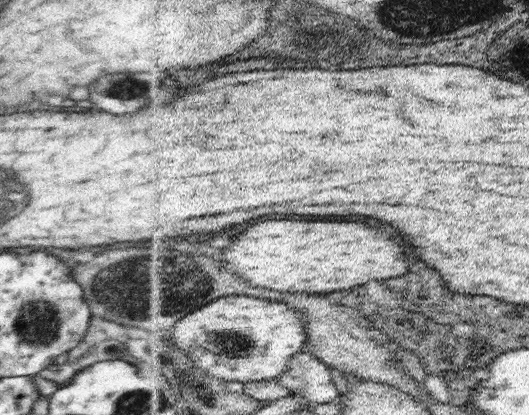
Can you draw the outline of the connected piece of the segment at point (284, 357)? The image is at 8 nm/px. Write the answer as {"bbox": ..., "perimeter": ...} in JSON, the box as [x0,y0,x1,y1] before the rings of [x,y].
{"bbox":[174,295,309,382],"perimeter":[[[229,295],[183,318],[175,327],[174,339],[183,353],[191,352],[191,358],[201,368],[219,378],[239,380],[239,382],[280,379],[281,375],[289,370],[297,353],[305,351],[308,346],[307,320],[309,319],[306,312],[295,311],[284,303],[247,295]]]}

